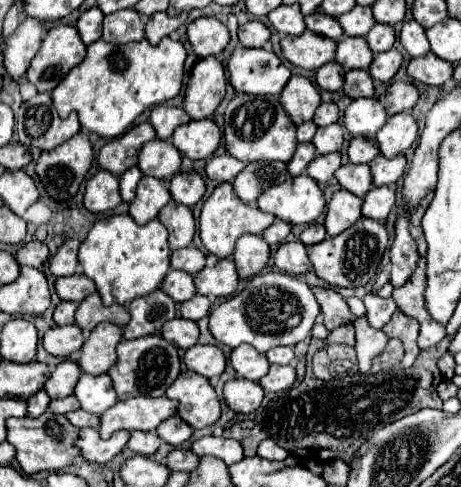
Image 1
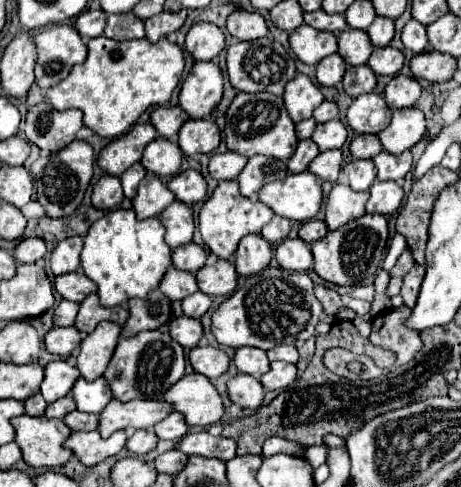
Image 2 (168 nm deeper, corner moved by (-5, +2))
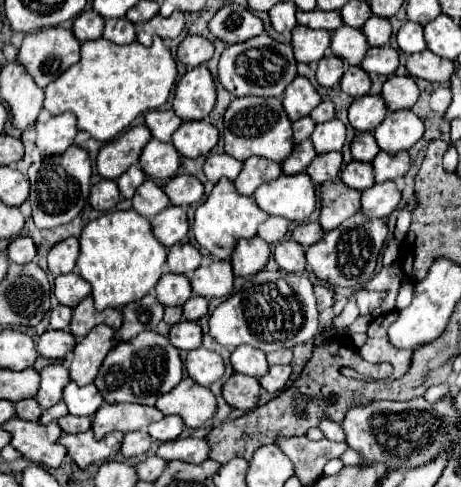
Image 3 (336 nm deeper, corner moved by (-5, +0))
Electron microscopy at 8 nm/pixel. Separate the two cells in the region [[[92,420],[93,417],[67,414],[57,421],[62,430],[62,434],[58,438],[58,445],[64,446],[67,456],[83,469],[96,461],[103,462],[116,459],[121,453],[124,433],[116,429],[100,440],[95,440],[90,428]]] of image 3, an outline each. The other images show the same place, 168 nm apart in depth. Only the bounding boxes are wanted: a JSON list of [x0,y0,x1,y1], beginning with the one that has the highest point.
[[57,414,93,434],[58,429,124,468]]

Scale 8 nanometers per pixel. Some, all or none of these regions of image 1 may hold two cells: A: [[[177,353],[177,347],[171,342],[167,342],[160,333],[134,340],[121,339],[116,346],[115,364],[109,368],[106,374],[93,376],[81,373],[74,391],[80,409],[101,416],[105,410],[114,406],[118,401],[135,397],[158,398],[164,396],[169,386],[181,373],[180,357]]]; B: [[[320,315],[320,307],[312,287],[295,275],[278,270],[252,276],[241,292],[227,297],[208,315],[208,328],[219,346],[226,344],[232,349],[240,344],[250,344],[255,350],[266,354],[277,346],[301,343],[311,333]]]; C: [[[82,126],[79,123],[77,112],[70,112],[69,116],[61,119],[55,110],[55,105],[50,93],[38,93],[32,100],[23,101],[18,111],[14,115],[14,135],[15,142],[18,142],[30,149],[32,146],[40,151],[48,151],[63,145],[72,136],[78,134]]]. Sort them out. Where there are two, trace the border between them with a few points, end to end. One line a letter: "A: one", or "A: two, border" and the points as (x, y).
A: two, border (106, 372), (112, 386), (118, 400)
B: one
C: one

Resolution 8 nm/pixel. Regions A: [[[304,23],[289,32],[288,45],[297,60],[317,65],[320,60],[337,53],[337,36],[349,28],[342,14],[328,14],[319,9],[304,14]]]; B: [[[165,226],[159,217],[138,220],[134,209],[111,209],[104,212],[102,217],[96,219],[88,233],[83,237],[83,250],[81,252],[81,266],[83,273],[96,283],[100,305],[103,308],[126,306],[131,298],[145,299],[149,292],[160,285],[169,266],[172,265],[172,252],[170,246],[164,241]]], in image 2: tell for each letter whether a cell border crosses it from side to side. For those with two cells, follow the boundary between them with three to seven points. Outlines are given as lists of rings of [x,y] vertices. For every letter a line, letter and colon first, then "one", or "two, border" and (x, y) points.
A: two, border (304, 23), (315, 29), (330, 31), (336, 37)
B: one

